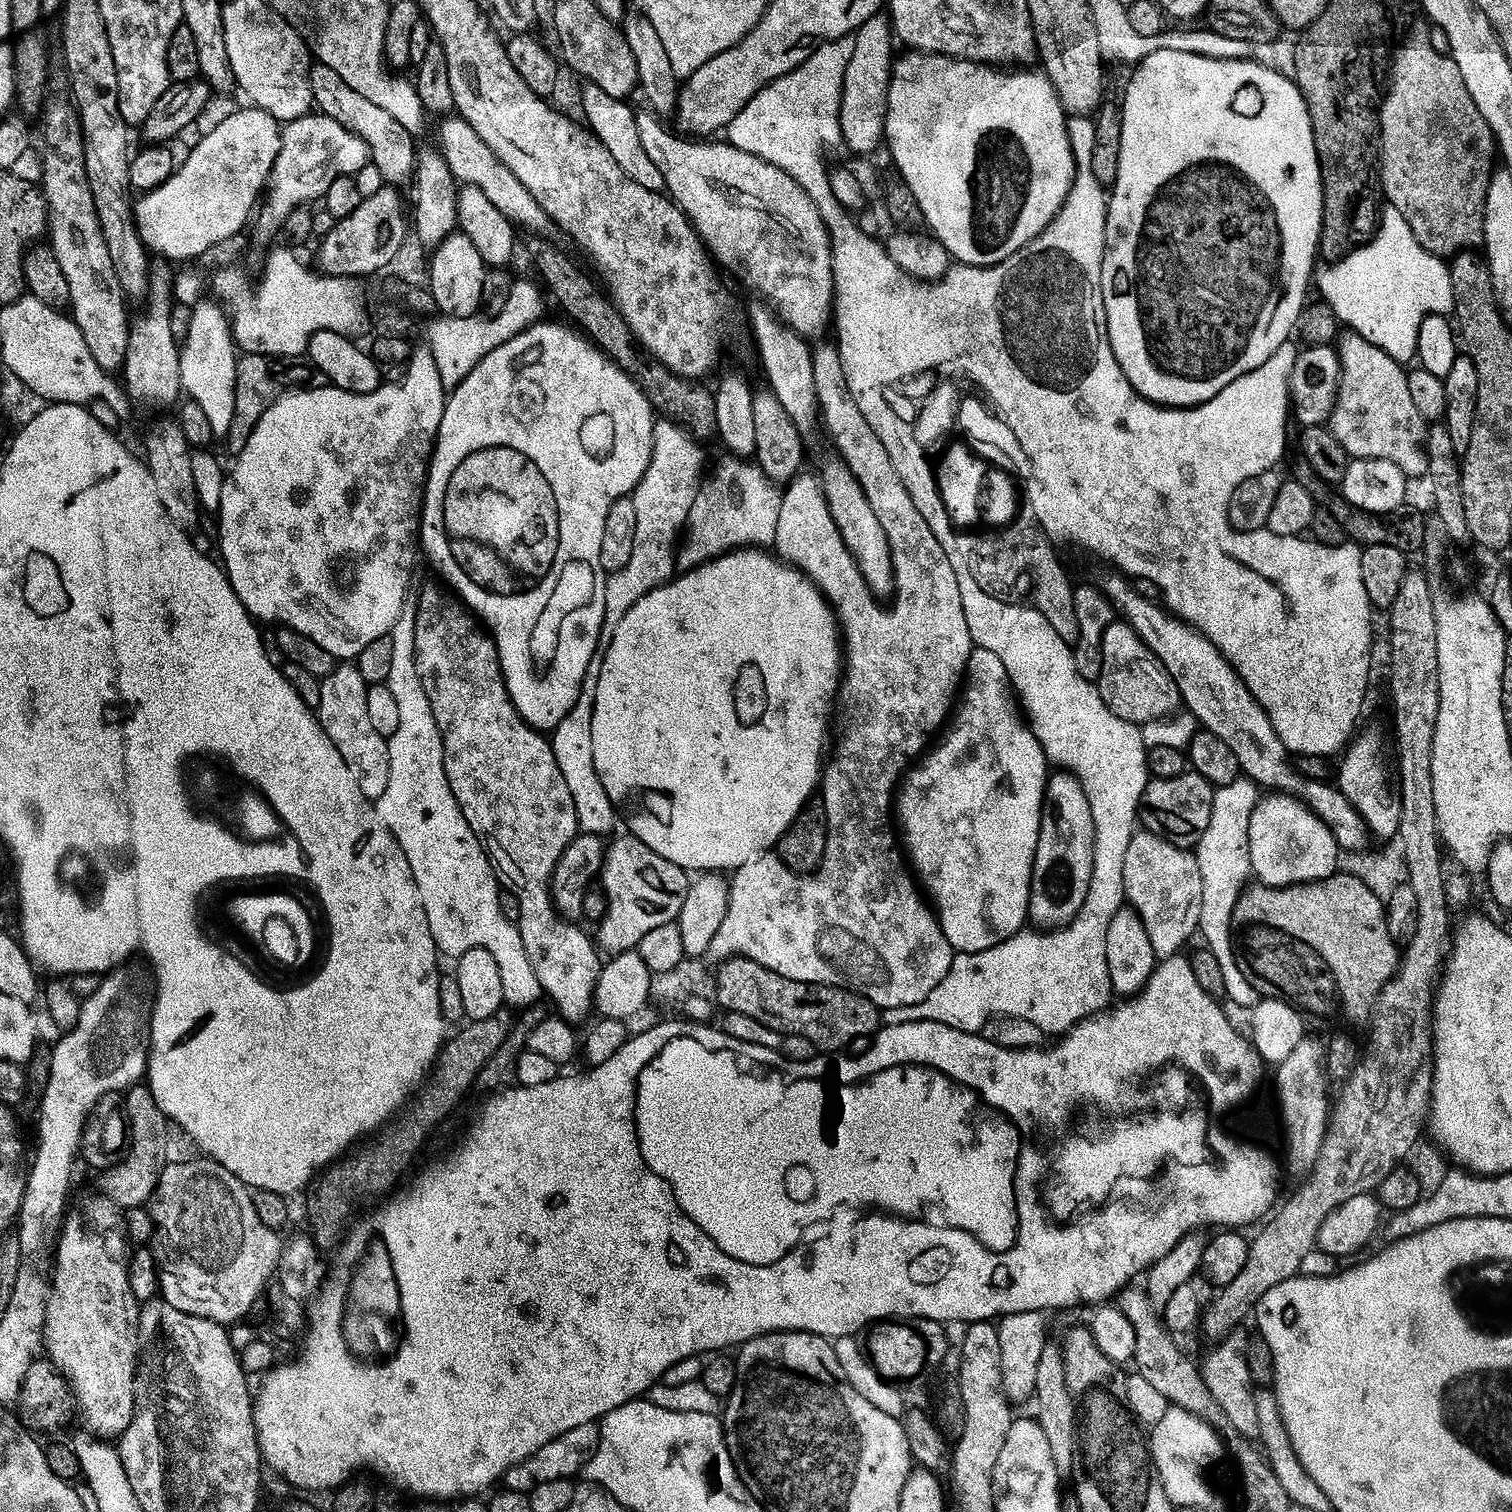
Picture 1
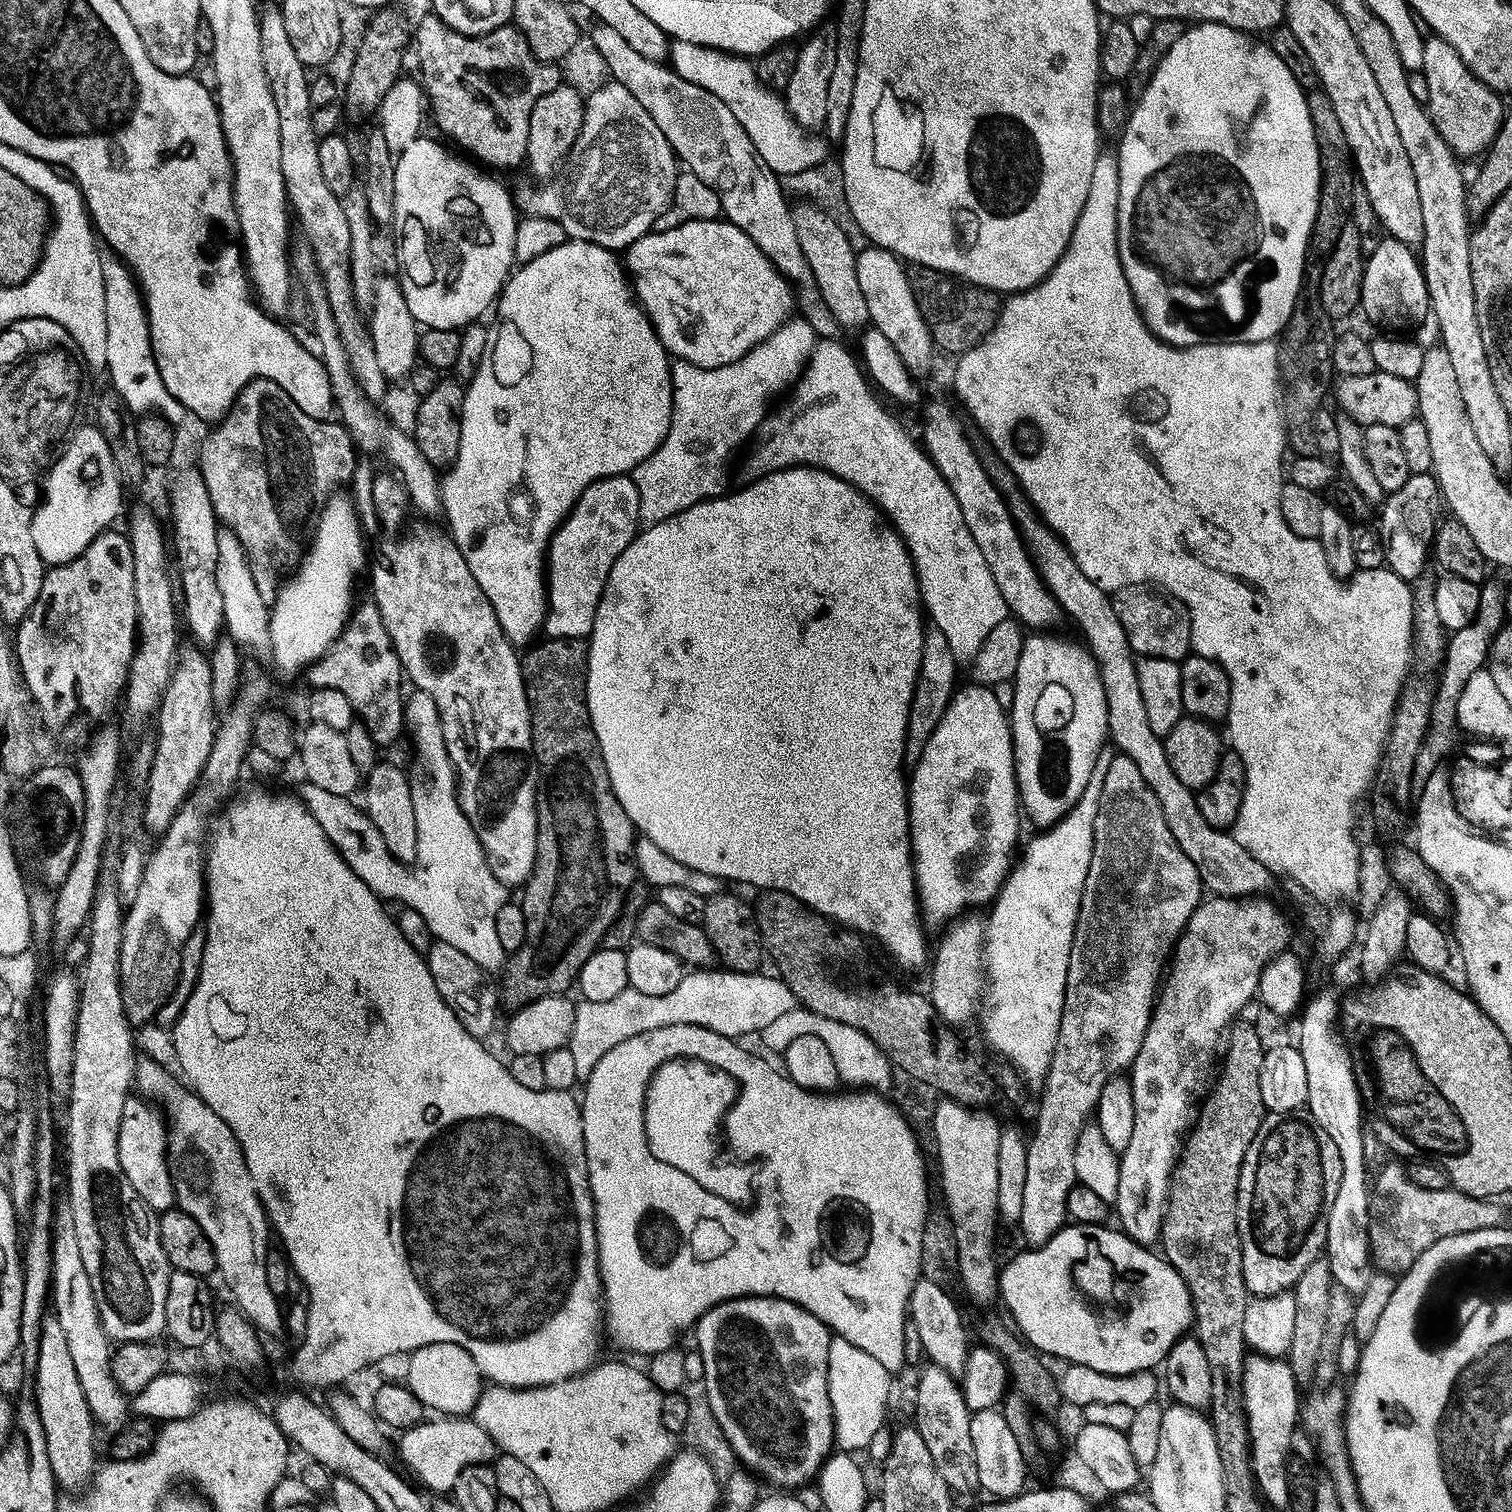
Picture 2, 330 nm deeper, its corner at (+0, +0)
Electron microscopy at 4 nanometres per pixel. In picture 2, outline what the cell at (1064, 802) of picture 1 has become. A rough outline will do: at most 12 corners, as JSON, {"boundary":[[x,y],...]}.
{"boundary":[[1025,639],[1010,697],[1023,815],[1058,823],[1109,739],[1083,643]]}

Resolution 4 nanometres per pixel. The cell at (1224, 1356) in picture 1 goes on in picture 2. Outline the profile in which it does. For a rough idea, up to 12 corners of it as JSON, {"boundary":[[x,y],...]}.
{"boundary":[[1287,1359],[1244,1362],[1244,1413],[1263,1499],[1287,1509],[1301,1397]]}

